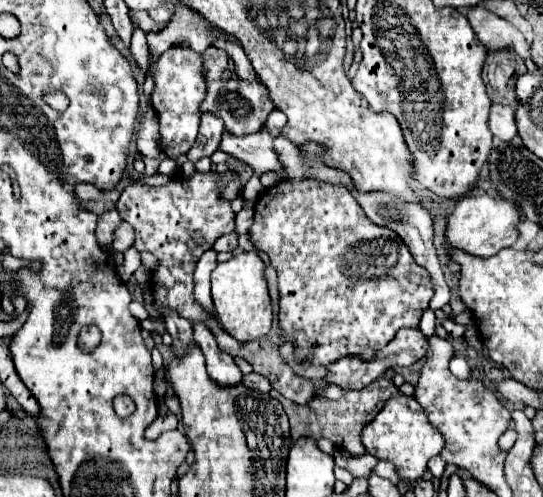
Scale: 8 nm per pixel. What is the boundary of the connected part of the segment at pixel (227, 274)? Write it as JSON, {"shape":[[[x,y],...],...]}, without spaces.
{"shape":[[[251,250],[251,252],[241,252],[223,264],[217,264],[217,268],[211,274],[213,306],[217,312],[215,316],[221,322],[221,326],[239,342],[263,338],[271,330],[273,312],[271,312],[271,298],[267,292],[263,270],[265,270],[263,260],[255,250]]]}

